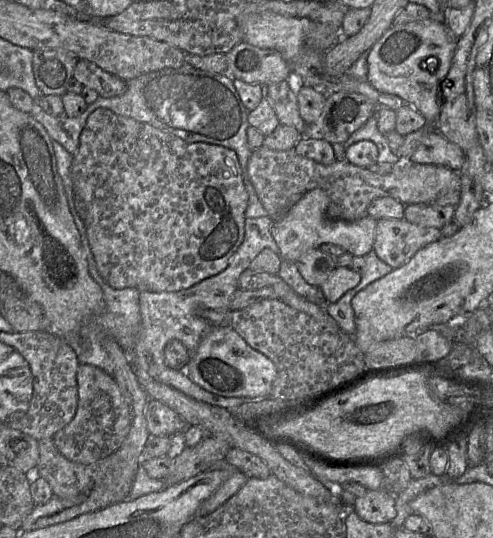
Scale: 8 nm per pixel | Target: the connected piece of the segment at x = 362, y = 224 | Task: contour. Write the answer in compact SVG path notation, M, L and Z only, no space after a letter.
M315 188L307 192L284 215L273 219L271 234L283 261L296 262L304 253L324 243L342 246L354 256L366 256L374 247L377 221L370 215L356 221L332 220L327 211L330 199L326 192Z

